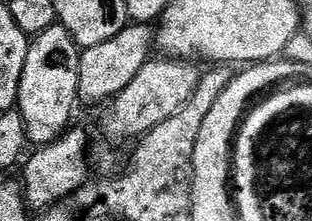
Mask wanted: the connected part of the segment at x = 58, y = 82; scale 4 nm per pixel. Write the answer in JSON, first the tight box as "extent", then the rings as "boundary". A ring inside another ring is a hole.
{"extent":[16,24,81,147],"boundary":[[[60,24],[42,31],[42,35],[38,35],[29,44],[16,105],[26,123],[26,135],[33,146],[43,147],[54,143],[73,124],[72,116],[80,101],[78,67],[81,52],[76,40]]]}

